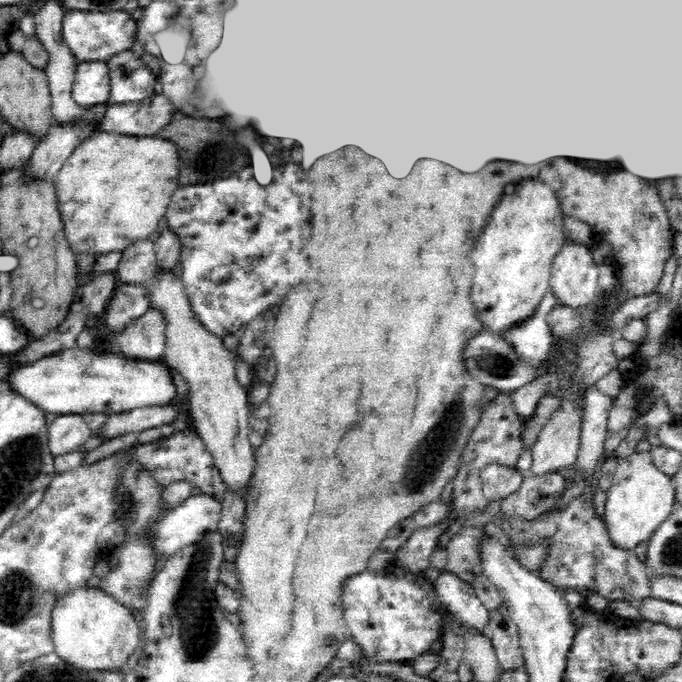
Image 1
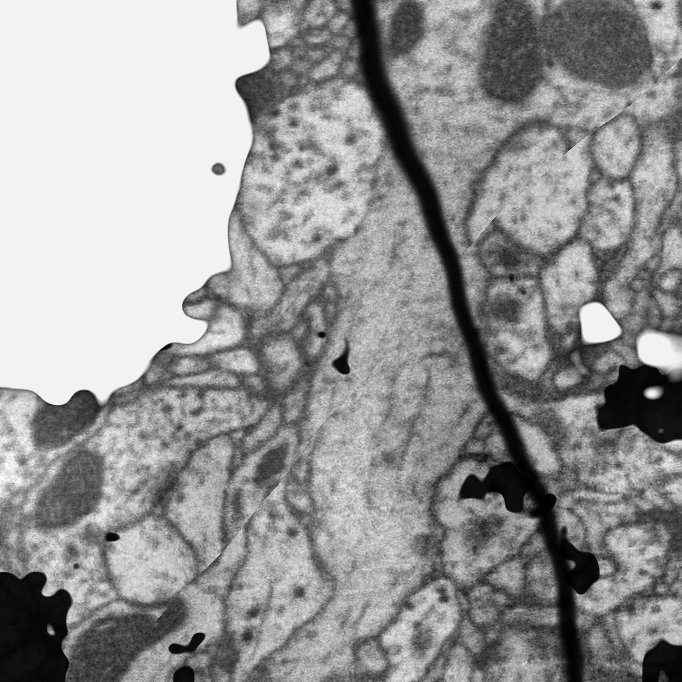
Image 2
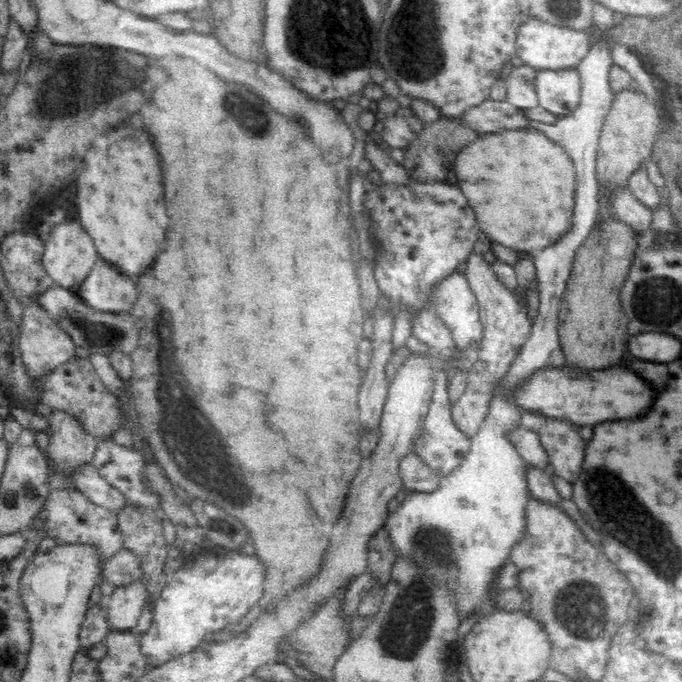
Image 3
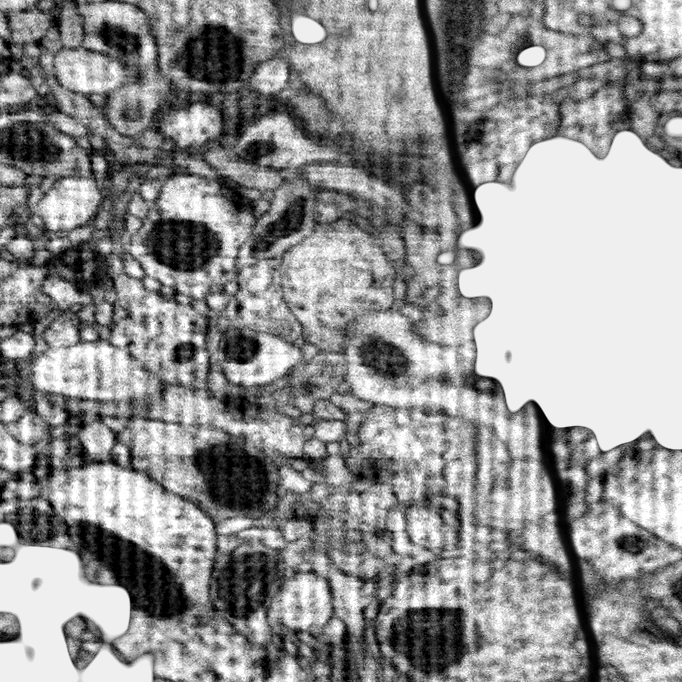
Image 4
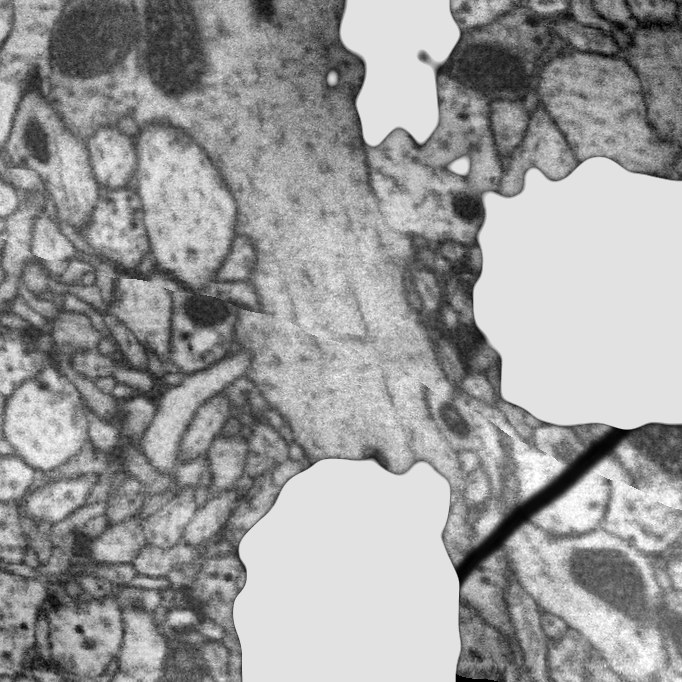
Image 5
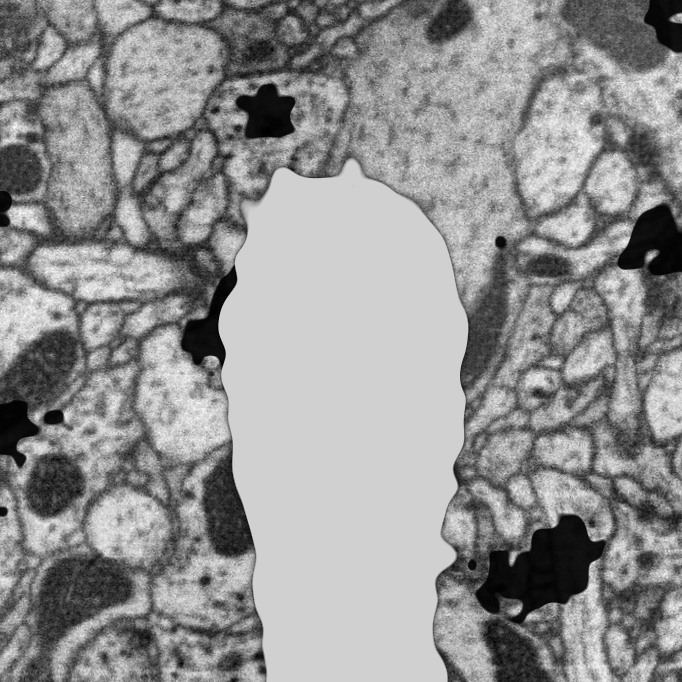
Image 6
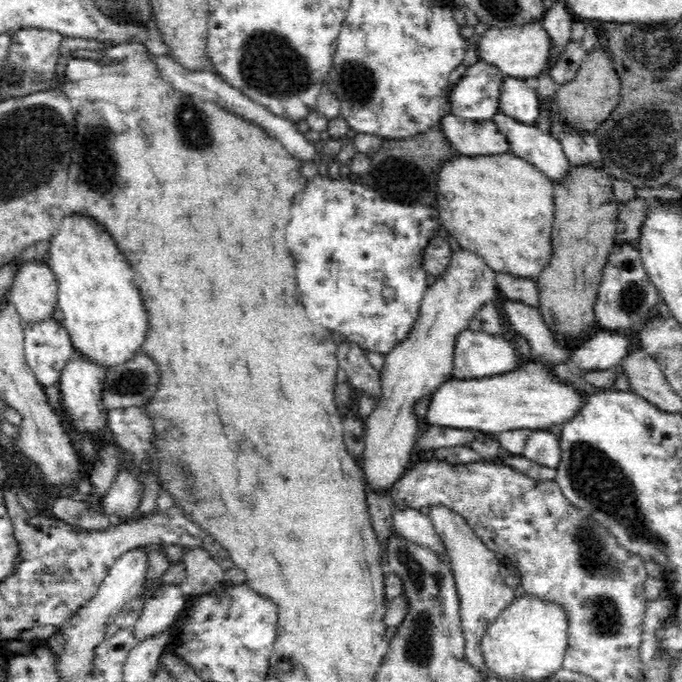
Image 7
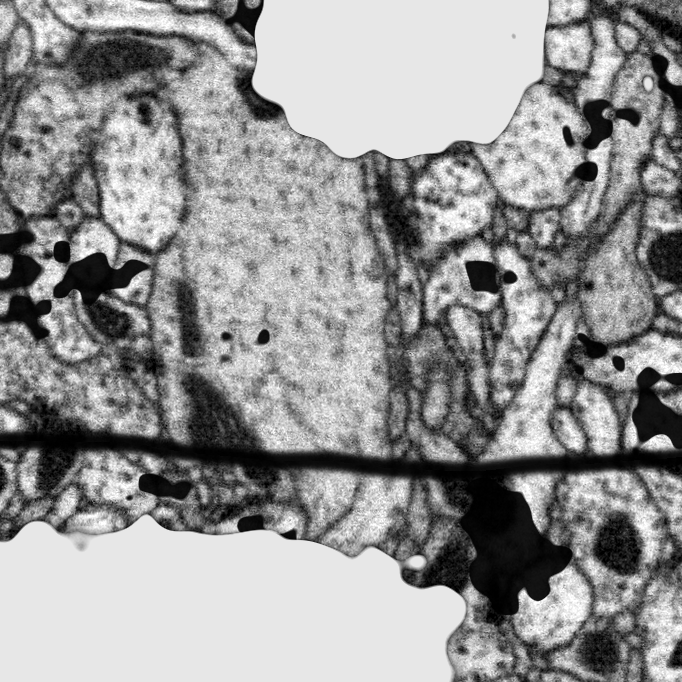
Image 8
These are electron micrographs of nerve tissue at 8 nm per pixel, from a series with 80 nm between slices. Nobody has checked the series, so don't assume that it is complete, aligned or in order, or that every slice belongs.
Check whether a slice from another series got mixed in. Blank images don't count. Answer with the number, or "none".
4

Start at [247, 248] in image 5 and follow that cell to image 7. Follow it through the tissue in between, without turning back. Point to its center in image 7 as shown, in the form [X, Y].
[125, 386]

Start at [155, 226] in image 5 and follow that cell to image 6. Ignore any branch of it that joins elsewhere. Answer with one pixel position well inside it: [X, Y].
[566, 130]

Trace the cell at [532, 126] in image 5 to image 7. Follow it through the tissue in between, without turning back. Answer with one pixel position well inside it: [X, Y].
[414, 369]

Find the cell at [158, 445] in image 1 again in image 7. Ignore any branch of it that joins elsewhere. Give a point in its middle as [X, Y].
[560, 557]

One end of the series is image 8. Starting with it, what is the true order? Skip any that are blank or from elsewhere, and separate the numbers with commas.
8, 3, 6, 1, 7, 2, 5

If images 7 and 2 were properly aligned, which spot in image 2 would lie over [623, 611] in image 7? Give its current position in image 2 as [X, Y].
[52, 547]

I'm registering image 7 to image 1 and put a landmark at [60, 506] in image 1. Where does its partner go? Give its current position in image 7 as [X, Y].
[554, 521]

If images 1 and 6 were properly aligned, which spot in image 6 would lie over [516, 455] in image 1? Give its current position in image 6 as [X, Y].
[553, 353]

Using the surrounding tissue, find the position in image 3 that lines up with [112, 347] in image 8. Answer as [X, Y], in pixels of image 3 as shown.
[86, 351]

